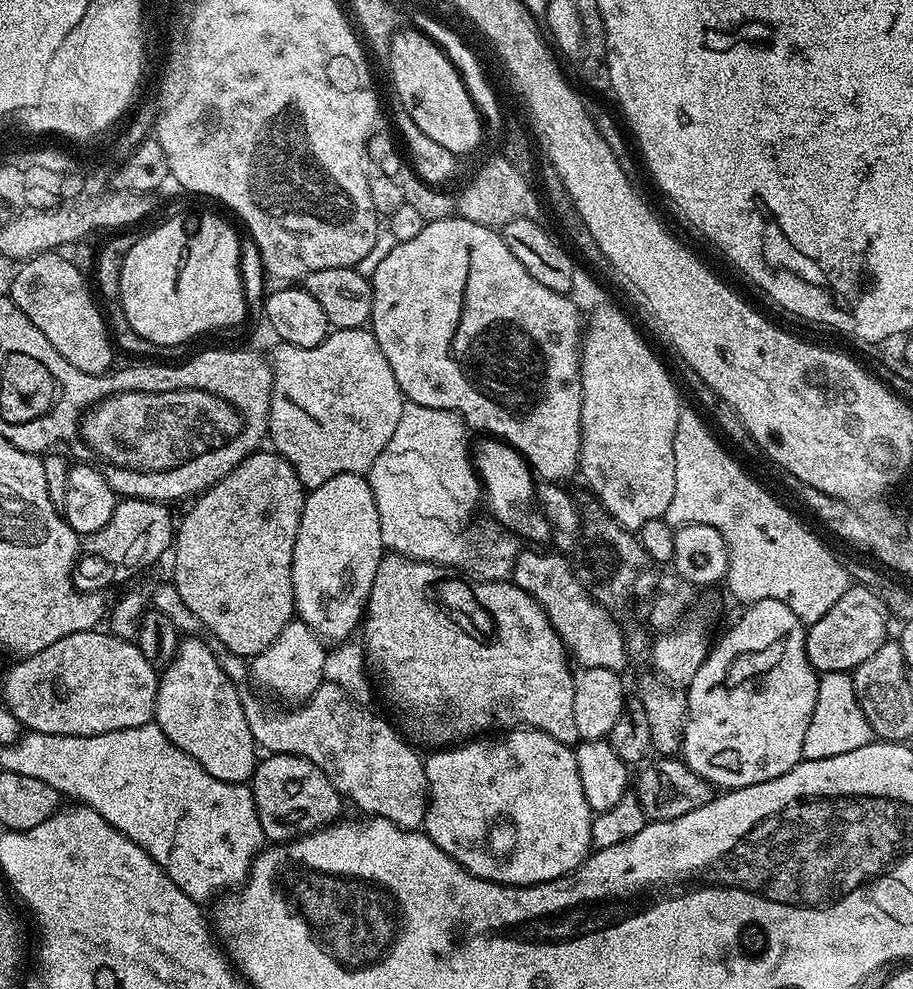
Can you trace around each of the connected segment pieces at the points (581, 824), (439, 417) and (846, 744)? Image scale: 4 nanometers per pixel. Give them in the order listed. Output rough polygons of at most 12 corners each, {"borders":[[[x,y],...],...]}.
{"borders":[[[537,728],[427,753],[423,831],[527,886],[593,851],[575,751]],[[405,403],[366,473],[389,553],[511,577],[456,412]],[[825,672],[802,757],[873,743],[847,672]]]}

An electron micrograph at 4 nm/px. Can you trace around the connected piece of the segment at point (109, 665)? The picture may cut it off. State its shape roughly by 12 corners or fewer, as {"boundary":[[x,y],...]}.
{"boundary":[[79,632],[15,661],[2,704],[27,731],[153,723],[139,644]]}

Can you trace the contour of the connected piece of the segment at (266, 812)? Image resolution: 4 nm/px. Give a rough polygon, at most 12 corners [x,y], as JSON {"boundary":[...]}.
{"boundary":[[277,752],[250,787],[269,841],[341,819],[342,795],[301,756]]}

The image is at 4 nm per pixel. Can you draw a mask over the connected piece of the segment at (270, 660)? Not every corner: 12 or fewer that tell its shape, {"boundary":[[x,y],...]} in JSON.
{"boundary":[[299,618],[251,657],[251,683],[307,702],[325,683],[325,641]]}

